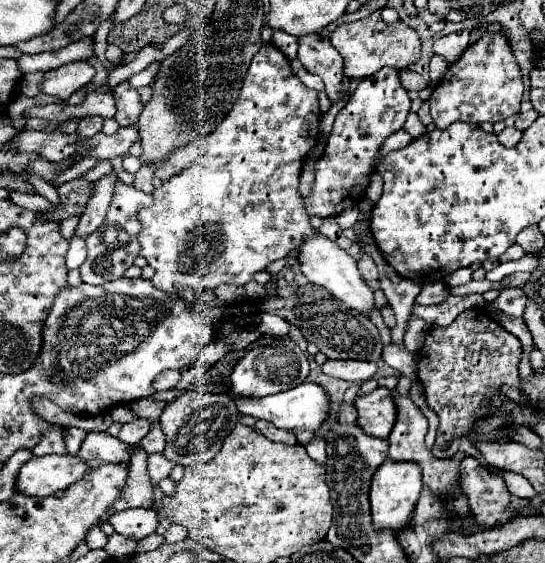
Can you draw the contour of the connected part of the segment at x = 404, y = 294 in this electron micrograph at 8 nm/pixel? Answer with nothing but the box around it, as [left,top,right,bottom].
[359,237,422,343]

